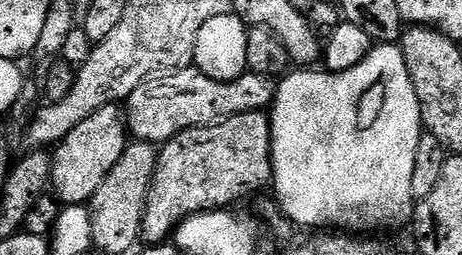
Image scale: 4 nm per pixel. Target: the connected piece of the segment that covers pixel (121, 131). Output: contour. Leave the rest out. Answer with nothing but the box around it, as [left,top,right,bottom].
[50,105,129,207]

